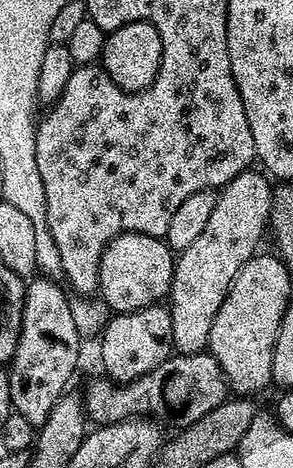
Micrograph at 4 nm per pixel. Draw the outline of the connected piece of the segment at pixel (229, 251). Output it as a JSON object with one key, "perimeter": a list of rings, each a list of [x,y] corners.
{"perimeter":[[[250,168],[220,187],[215,209],[202,234],[176,255],[167,299],[176,353],[200,354],[208,347],[219,304],[223,304],[239,268],[258,253],[257,241],[261,233],[266,233],[274,192],[268,181],[260,169]]]}

